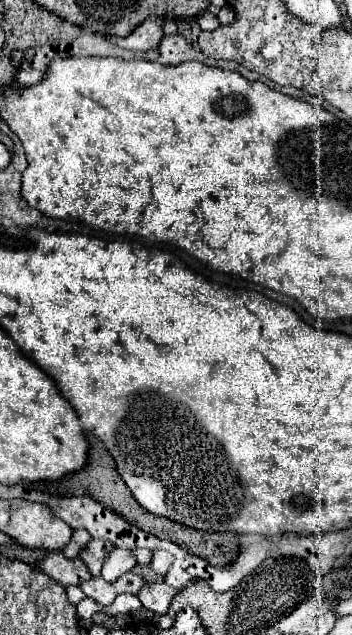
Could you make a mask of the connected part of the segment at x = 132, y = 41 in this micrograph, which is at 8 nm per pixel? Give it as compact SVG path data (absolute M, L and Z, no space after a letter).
M158 16L146 18L130 36L118 38L118 46L128 50L152 50L160 44L164 32L162 32L162 20Z

